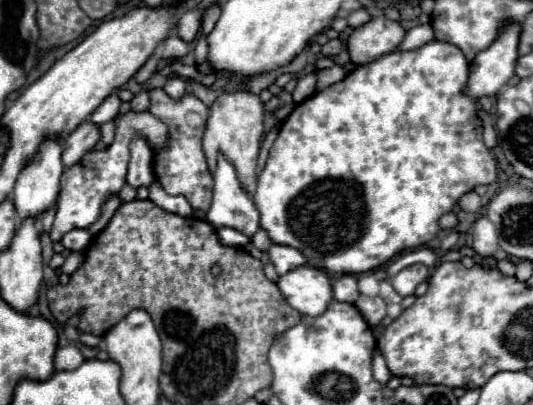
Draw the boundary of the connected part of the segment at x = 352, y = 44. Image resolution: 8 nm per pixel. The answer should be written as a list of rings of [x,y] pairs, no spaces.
[[[374,16],[370,22],[358,26],[348,36],[348,52],[352,62],[368,64],[382,54],[392,52],[404,38],[406,30],[400,22],[386,16]]]

